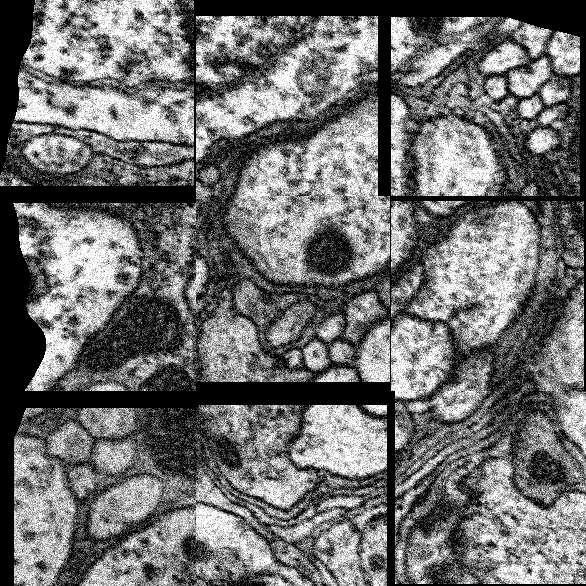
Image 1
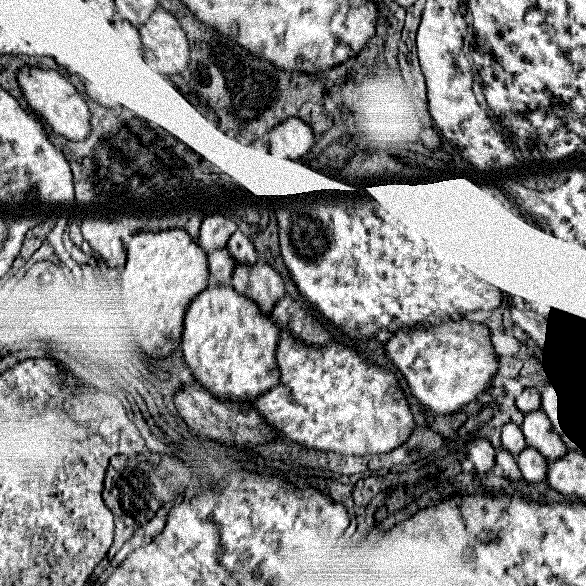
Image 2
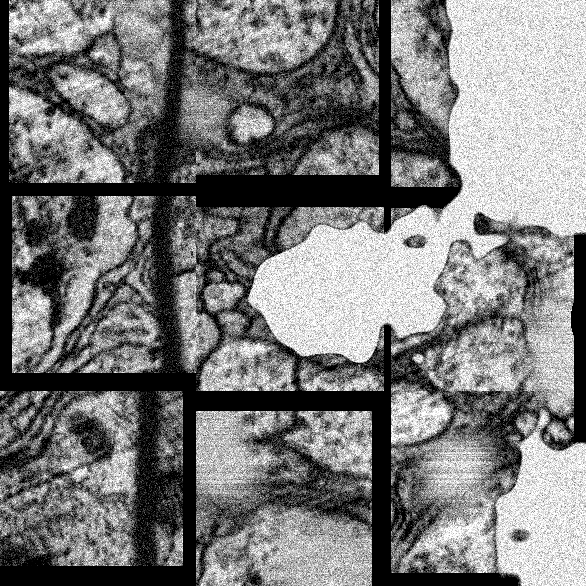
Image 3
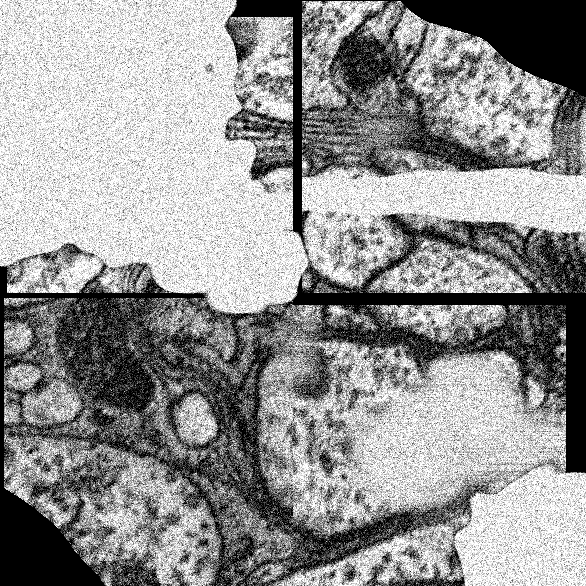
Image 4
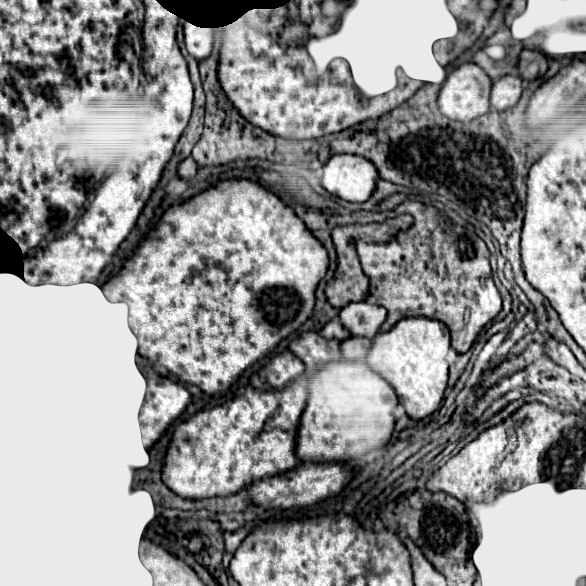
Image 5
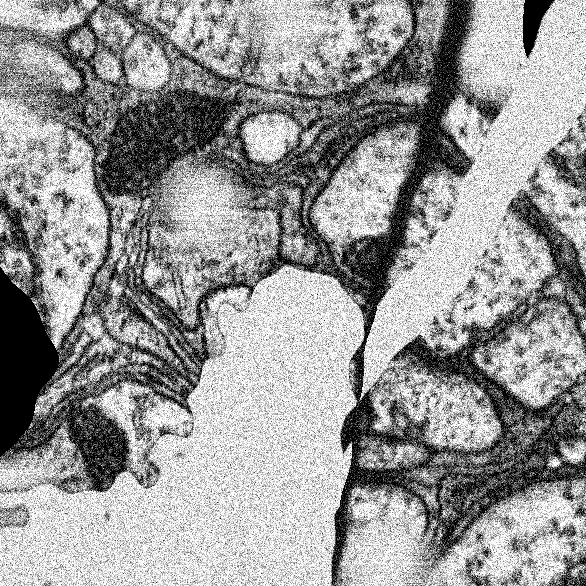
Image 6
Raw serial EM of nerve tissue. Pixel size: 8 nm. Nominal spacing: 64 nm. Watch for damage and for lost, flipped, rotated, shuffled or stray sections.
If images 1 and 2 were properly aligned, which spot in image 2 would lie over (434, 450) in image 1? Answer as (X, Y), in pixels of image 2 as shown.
(136, 378)

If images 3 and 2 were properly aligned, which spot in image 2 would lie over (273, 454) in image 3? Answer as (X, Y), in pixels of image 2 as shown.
(253, 420)

